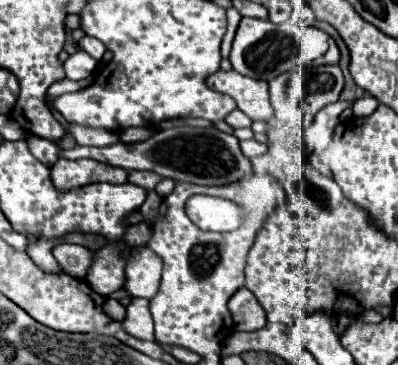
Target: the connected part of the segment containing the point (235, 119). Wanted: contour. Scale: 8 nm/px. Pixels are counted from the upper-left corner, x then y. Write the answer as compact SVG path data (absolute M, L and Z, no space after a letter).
M233 110L233 112L225 118L225 122L227 122L229 126L233 126L233 128L251 128L251 118L245 116L241 110Z

